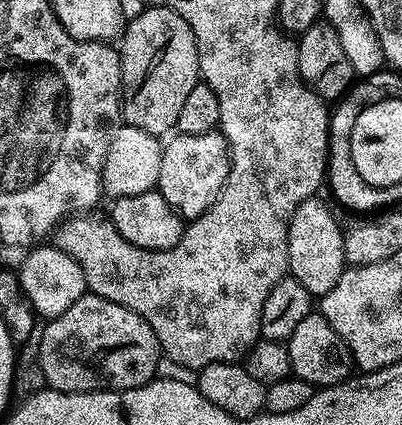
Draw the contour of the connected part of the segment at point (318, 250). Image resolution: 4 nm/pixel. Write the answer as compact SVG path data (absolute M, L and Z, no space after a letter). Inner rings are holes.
M311 198L300 202L296 206L296 214L292 214L288 226L288 269L289 275L293 276L304 290L308 290L311 297L320 298L340 282L342 273L348 265L344 254L344 228L338 225L334 217L335 209L329 203Z

